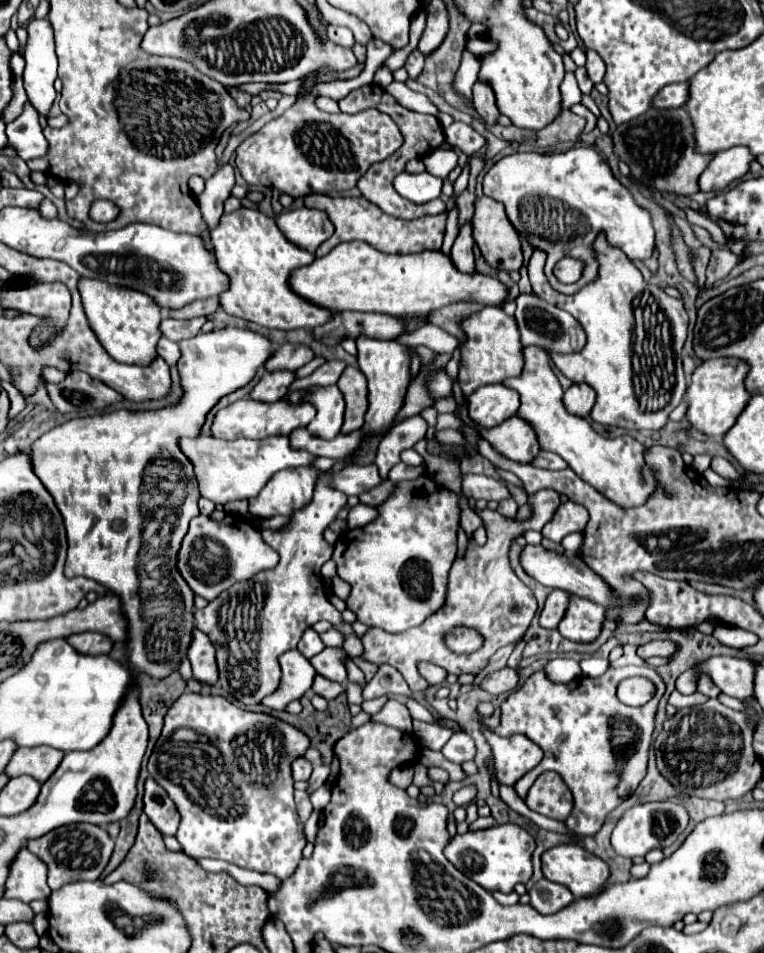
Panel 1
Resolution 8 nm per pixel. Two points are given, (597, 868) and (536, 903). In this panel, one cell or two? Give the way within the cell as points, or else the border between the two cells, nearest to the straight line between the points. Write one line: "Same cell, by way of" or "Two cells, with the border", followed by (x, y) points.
Two cells, with the border (544, 878), (548, 879), (549, 881), (552, 881), (553, 883), (563, 885), (563, 887), (567, 888), (568, 892), (572, 894), (574, 900)

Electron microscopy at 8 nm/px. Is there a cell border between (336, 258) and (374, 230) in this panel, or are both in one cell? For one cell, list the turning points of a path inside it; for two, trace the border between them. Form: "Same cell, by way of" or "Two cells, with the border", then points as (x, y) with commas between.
Two cells, with the border (316, 258), (324, 257), (339, 243), (354, 240), (364, 241), (371, 245), (372, 248), (388, 254), (411, 254), (426, 251), (439, 252), (441, 250)

